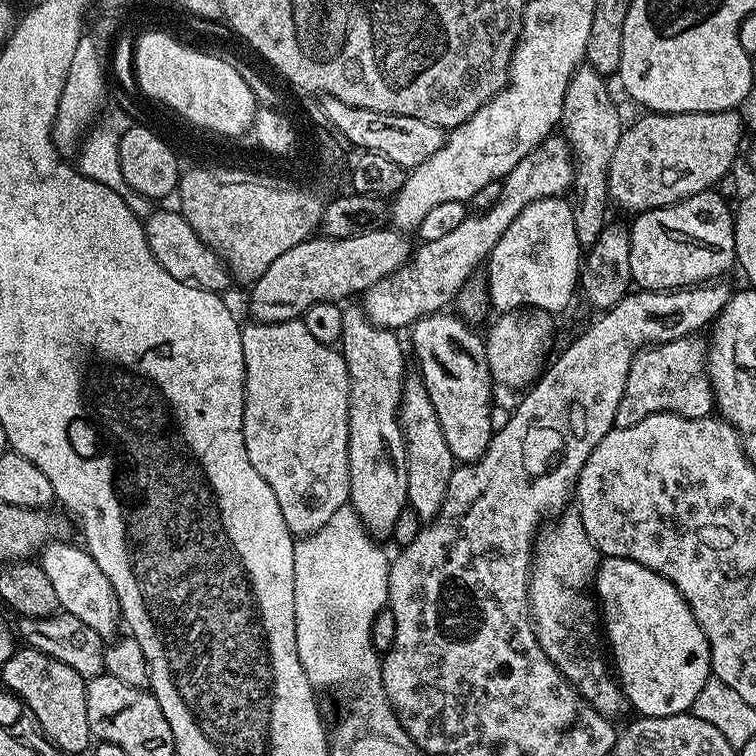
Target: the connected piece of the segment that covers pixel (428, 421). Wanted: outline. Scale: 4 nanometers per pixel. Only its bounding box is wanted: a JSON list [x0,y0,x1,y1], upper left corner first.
[400,378,454,522]

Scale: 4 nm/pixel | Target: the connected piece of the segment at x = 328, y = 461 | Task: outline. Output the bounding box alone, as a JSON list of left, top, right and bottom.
[240,319,352,538]

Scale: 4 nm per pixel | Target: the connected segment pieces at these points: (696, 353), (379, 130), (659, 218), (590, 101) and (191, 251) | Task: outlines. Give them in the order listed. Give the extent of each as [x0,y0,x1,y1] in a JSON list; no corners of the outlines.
[[615,335,714,427],[330,104,446,170],[628,190,736,292],[562,66,622,246],[146,211,232,293]]

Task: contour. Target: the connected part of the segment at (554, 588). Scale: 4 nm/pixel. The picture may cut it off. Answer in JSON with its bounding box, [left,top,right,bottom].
[528,515,626,718]

